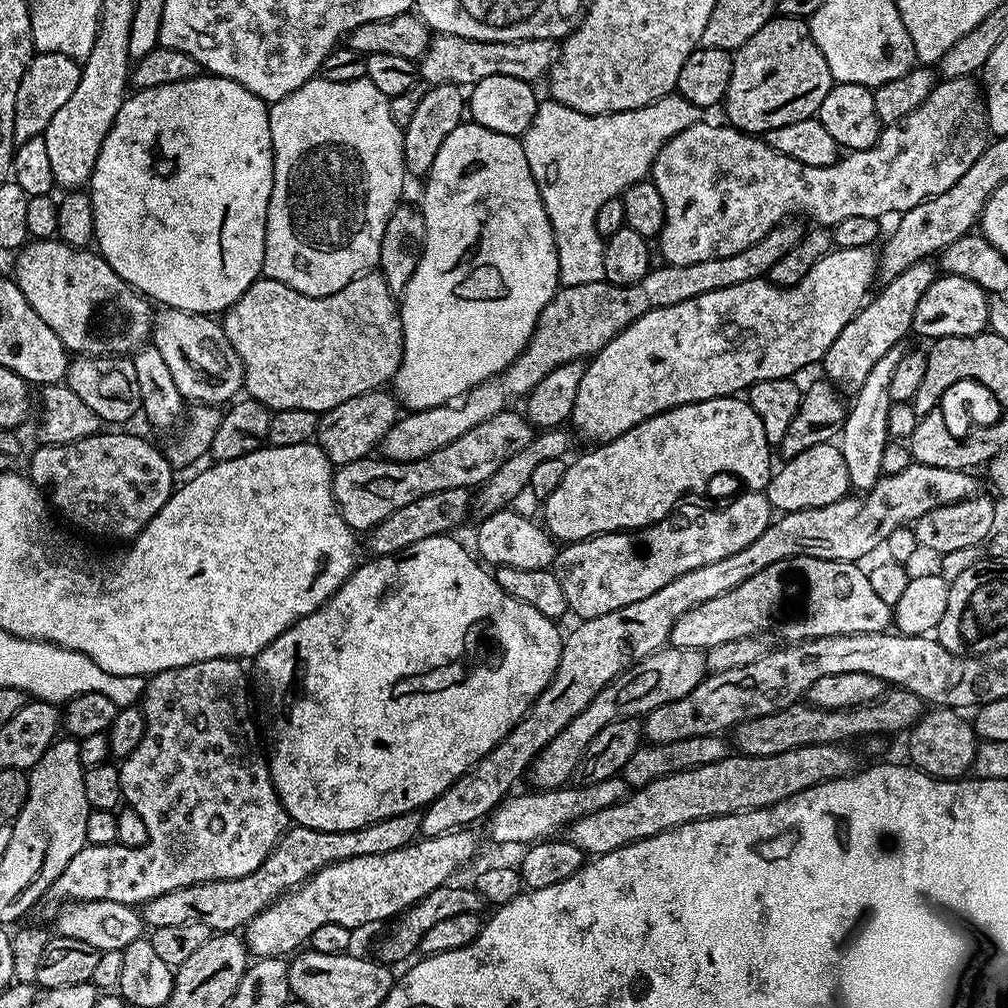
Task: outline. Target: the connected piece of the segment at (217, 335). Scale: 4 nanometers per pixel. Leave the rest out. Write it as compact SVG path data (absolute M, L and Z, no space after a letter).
M161 307L152 318L150 343L162 353L162 359L185 401L196 406L224 406L241 395L244 367L234 346L230 346L230 338L226 338L219 319L202 312Z

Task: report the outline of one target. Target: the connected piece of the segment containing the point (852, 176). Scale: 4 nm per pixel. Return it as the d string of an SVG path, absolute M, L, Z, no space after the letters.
M959 76L953 80L941 79L926 98L926 102L922 102L922 106L918 106L918 110L914 110L897 124L887 125L881 131L880 137L874 142L874 146L849 151L847 154L841 155L836 163L830 166L806 166L802 162L794 162L794 158L786 158L786 154L771 148L767 139L721 124L701 122L682 130L678 134L674 134L674 138L666 141L662 146L662 150L658 150L658 154L654 158L650 179L654 186L658 186L658 194L662 194L662 202L664 203L664 225L658 237L660 252L664 255L664 258L662 258L664 264L694 266L694 262L710 262L718 258L726 258L730 254L738 254L742 250L746 250L746 246L758 243L769 230L775 228L785 218L799 217L796 216L799 212L805 212L812 219L812 222L817 225L834 226L838 222L842 222L842 218L862 218L863 216L884 218L888 208L896 208L895 210L913 208L918 206L918 202L942 194L942 190L950 190L950 186L954 186L954 182L958 182L958 178L962 178L962 174L966 174L966 170L970 170L970 166L974 166L974 162L978 162L978 158L990 143L985 94L981 85L970 76Z

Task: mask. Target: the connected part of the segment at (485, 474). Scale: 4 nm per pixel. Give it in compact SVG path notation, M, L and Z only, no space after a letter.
M505 410L494 414L494 418L486 418L486 422L478 422L474 430L466 430L462 438L454 438L450 446L434 450L425 460L399 464L383 458L365 458L337 467L332 474L332 496L340 508L340 517L354 530L367 530L394 514L394 510L402 510L402 506L418 502L426 494L459 488L479 489L502 462L510 462L514 454L530 446L533 425L521 413L519 416L512 411L516 410Z

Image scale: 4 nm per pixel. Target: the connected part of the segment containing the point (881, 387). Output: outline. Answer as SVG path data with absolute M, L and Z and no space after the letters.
M898 343L890 350L886 350L886 354L882 354L882 358L878 358L877 364L870 369L870 374L866 374L862 386L851 397L848 404L848 413L838 437L838 447L846 462L848 483L860 494L869 492L882 475L882 450L886 450L886 446L890 443L887 418L894 403L888 396L888 391L894 375L894 366L902 362L905 351L903 343Z

